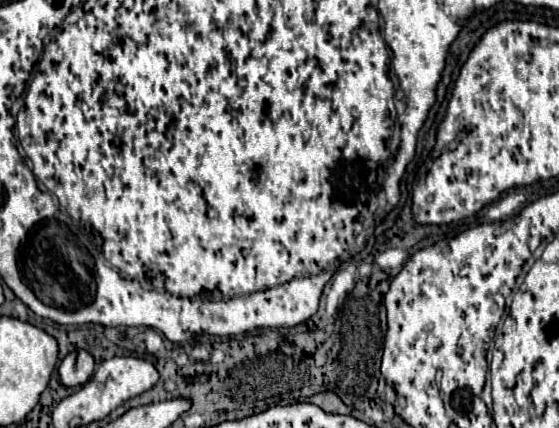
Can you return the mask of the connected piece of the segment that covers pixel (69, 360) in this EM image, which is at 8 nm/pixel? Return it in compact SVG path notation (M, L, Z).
M75 350L65 356L65 360L59 366L59 376L63 386L81 386L89 380L89 376L95 370L95 360L85 350Z

